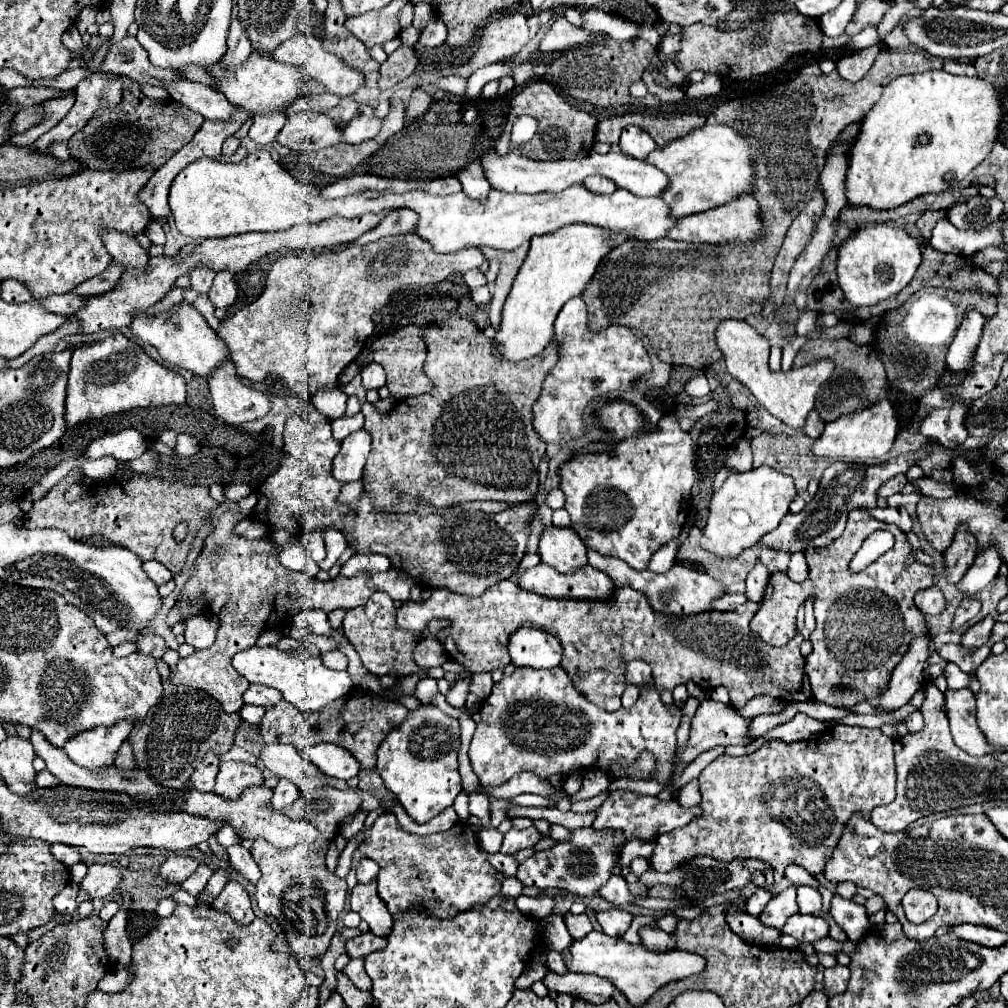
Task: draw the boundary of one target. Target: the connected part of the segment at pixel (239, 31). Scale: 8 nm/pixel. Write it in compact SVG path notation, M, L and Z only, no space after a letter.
M234 17L230 25L230 35L228 35L228 51L222 57L222 61L226 65L240 65L248 59L250 53L252 53L252 43L248 41L244 21L240 17Z

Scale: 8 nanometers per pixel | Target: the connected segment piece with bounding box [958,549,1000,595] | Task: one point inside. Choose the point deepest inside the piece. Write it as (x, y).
(984, 569)

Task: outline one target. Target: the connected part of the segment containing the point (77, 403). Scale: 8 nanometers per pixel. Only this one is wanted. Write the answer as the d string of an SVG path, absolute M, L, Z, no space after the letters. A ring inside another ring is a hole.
M114 333L102 341L74 349L68 379L68 427L88 419L100 419L134 407L182 405L186 399L186 381L180 373L152 361L140 345Z

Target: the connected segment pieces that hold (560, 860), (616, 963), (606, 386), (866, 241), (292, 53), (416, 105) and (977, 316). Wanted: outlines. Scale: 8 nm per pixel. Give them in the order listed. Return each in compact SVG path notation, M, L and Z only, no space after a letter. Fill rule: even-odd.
M578 827L570 831L566 841L556 841L550 849L536 851L518 867L518 881L526 887L560 887L576 897L598 897L604 883L612 877L612 869L618 865L626 837L620 829L594 829Z
M590 931L584 939L574 939L568 947L568 957L564 957L564 965L572 973L592 973L608 979L618 991L626 995L632 1005L644 1005L662 985L670 981L678 981L700 973L706 961L688 951L666 951L666 953L650 953L642 943L630 945L618 937L608 937L602 931Z
M582 297L568 301L558 313L554 331L560 341L560 361L548 373L542 385L542 399L534 409L534 425L546 443L564 445L568 439L584 433L582 413L588 401L596 395L604 395L616 389L630 389L630 385L640 377L650 373L650 359L642 345L630 329L620 325L606 328L604 333L590 333L586 327L588 313Z
M868 225L854 231L838 249L838 283L846 299L856 307L872 307L898 295L920 265L920 247L898 225Z
M296 33L296 35L290 37L288 41L280 43L280 45L272 51L272 59L290 63L290 65L302 69L306 75L310 75L310 77L318 79L322 85L326 85L326 89L328 89L330 93L340 95L340 97L352 95L352 93L360 87L360 83L364 81L364 77L362 77L358 71L354 71L354 69L350 69L348 65L344 65L344 61L340 61L340 59L334 57L332 53L326 53L326 51L322 49L320 39L316 39L316 37L308 35L308 33Z
M416 89L412 93L412 97L410 97L410 101L408 101L408 111L406 111L408 119L416 119L416 117L424 115L428 111L428 107L430 107L430 101L432 101L432 97L426 91Z
M978 309L966 311L966 315L958 327L958 333L950 345L948 357L946 357L946 365L950 369L954 369L956 373L966 371L966 367L970 365L970 357L976 351L976 345L980 343L980 333L982 333L984 321L986 319L982 317L982 313Z

